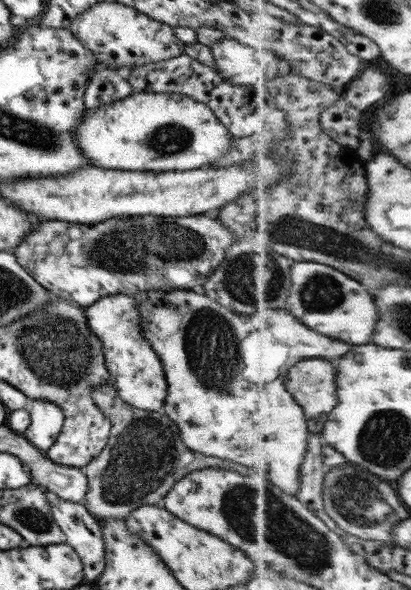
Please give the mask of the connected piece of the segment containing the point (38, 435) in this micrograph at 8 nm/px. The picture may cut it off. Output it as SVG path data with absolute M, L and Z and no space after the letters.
M33 399L29 411L29 424L22 434L39 450L47 450L60 433L63 411L48 400Z

